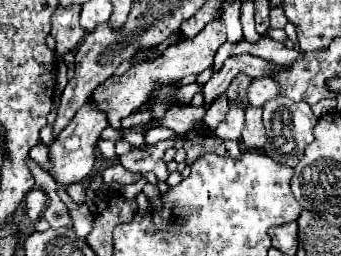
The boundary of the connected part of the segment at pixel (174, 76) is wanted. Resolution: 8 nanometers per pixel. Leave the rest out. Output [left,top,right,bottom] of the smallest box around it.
[93,20,227,129]

